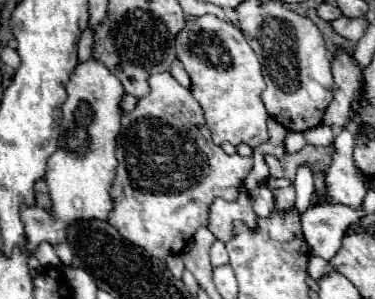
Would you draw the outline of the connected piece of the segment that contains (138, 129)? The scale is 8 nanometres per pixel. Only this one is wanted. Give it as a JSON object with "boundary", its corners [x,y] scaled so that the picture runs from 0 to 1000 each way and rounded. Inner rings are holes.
{"boundary":[[[456,244],[403,251],[403,311],[371,331],[371,351],[328,391],[328,431],[312,465],[312,585],[296,619],[301,699],[291,712],[291,746],[355,819],[387,826],[392,846],[440,873],[451,853],[488,846],[499,806],[515,779],[552,753],[557,686],[579,659],[627,672],[637,659],[637,625],[653,585],[675,565],[669,525],[605,518],[557,458],[557,431],[531,344],[515,331],[509,304],[483,291]]]}

